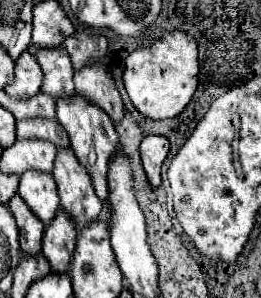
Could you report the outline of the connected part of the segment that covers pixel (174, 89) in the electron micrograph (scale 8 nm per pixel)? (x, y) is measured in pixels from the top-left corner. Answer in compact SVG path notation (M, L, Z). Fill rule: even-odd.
M182 31L166 33L152 45L130 53L124 63L124 87L132 105L148 119L170 119L182 113L198 87L198 49L196 41Z

